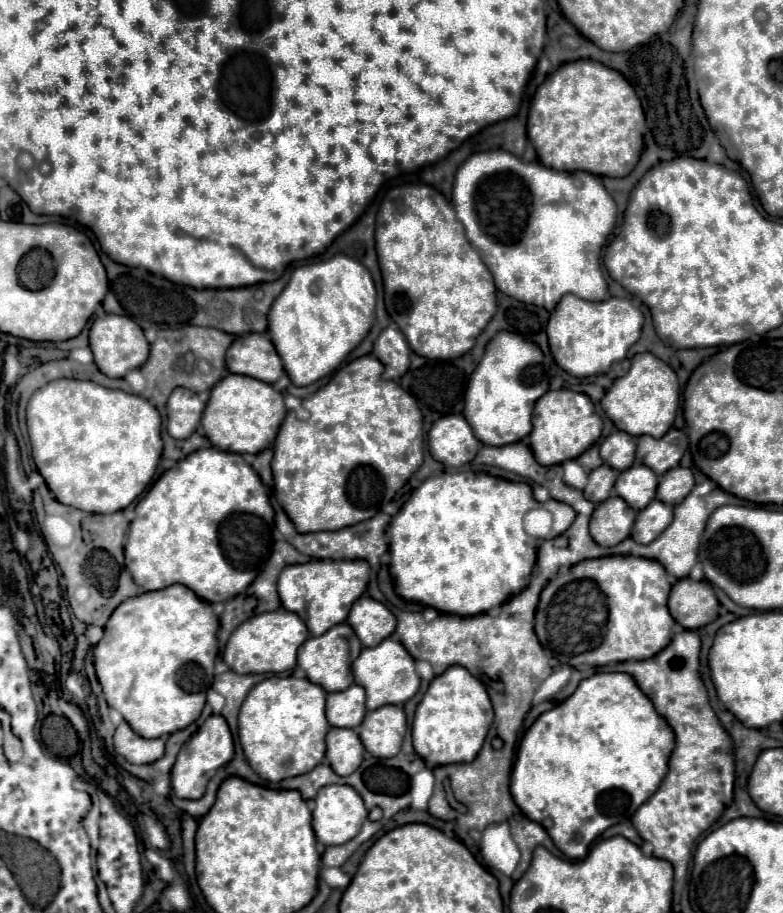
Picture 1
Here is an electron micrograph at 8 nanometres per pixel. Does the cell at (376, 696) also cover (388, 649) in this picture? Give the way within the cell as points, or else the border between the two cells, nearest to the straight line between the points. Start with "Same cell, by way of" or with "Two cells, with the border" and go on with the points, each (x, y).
Same cell, by way of (383, 693), (388, 668)

